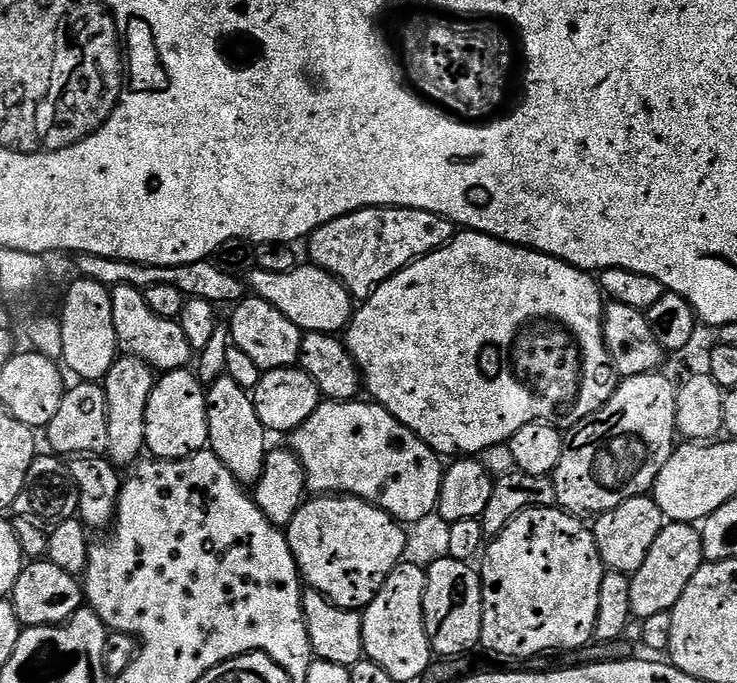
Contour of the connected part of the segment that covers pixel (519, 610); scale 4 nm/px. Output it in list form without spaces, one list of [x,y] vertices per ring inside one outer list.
[[[539,506],[534,508],[528,508],[522,514],[518,514],[513,518],[513,520],[508,523],[507,526],[502,529],[498,535],[491,537],[490,543],[483,549],[482,561],[484,560],[484,565],[479,565],[478,571],[480,574],[480,581],[482,582],[482,634],[480,635],[479,647],[481,649],[485,648],[488,652],[493,652],[496,656],[520,656],[519,658],[527,658],[530,656],[543,656],[550,652],[559,652],[565,648],[580,648],[583,644],[589,643],[596,635],[596,619],[598,618],[598,590],[602,590],[602,578],[605,574],[604,563],[600,560],[600,555],[598,554],[598,546],[596,545],[596,538],[591,527],[588,528],[583,519],[577,518],[563,510],[559,507],[554,508],[541,508]]]

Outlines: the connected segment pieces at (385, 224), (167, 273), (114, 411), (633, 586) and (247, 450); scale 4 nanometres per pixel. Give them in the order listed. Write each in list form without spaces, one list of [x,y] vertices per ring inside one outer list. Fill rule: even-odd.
[[[363,208],[357,212],[346,214],[342,218],[334,218],[316,229],[307,237],[307,259],[316,267],[334,274],[348,287],[348,292],[357,301],[363,302],[372,295],[382,282],[386,282],[395,274],[401,272],[407,264],[419,260],[421,256],[428,256],[437,252],[443,244],[448,243],[454,235],[454,226],[446,218],[438,214],[430,214],[426,210],[417,208]]]
[[[81,255],[77,260],[80,260],[76,264],[77,270],[80,271],[77,273],[83,279],[104,284],[110,290],[123,284],[129,284],[141,290],[155,284],[165,284],[166,286],[178,286],[178,290],[182,290],[182,294],[186,298],[209,300],[210,303],[217,306],[235,305],[246,296],[245,281],[241,277],[226,274],[211,259],[183,264],[177,268],[149,268],[146,264],[135,264],[133,260],[115,260],[105,256]]]
[[[121,355],[105,374],[102,387],[106,394],[106,427],[108,433],[107,459],[117,469],[128,470],[141,459],[146,442],[146,402],[154,390],[158,376],[146,361]],[[140,456],[140,457],[139,457]]]
[[[665,523],[663,530],[654,538],[646,562],[630,576],[630,610],[637,621],[654,618],[654,614],[671,612],[682,598],[682,590],[690,586],[690,578],[706,563],[700,528],[695,523]]]
[[[222,375],[213,384],[207,385],[208,409],[208,448],[234,474],[234,478],[245,486],[254,486],[260,481],[264,469],[264,458],[270,451],[269,437],[258,422],[249,389],[238,386],[234,378]],[[265,436],[265,437],[264,437]]]

